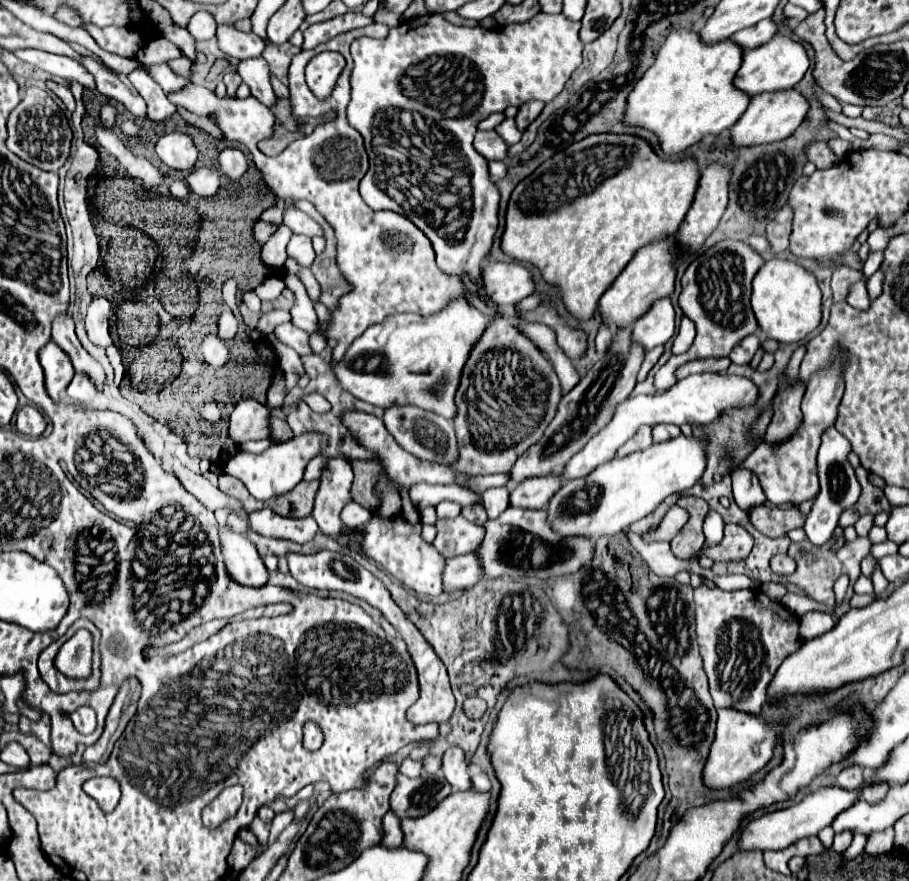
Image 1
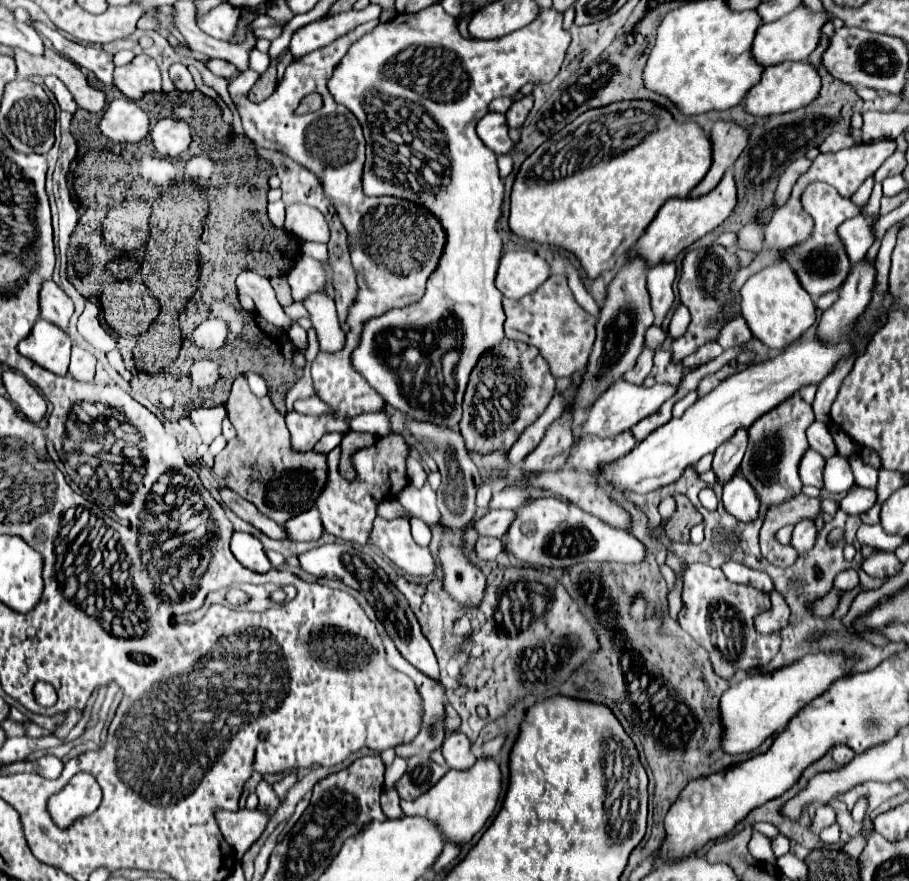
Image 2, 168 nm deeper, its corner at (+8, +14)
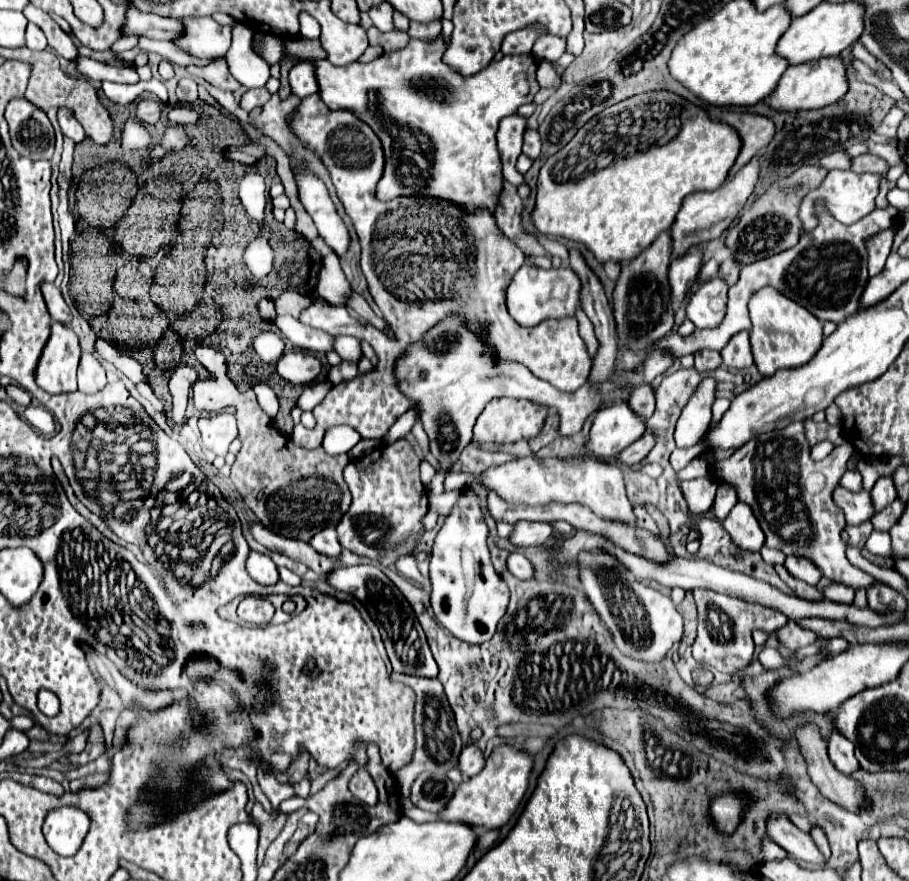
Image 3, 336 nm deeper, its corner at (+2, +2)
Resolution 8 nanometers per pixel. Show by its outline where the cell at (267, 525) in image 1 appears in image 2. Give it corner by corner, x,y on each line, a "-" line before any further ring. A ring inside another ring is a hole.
311,508
311,512
303,512
299,516
295,516
295,520
289,520
285,524
291,540
319,540
323,536
323,524
319,520
319,512
315,508

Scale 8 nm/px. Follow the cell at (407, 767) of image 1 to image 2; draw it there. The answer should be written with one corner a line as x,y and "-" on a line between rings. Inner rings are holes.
396,756
393,763
386,768
384,785
388,789
393,789
397,781
407,770
407,760

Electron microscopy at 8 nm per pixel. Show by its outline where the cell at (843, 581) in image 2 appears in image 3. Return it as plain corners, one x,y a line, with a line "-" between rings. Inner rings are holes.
831,584
825,590
825,598
833,600
833,602
843,602
843,604
851,604
855,598
855,590
845,586
845,584

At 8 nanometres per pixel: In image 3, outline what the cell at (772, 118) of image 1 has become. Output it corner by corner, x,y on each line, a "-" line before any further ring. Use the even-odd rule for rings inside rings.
825,58
819,62
807,62
799,66
789,66
777,88
767,98
767,104
777,112
799,112
799,110
817,110
825,108
829,104
835,104
843,94
847,92
847,78
845,78
845,66
841,58

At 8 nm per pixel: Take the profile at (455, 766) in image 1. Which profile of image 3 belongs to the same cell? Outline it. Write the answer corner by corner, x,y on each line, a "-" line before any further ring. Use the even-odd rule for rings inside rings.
467,744
463,750
461,750
461,756
459,756
459,770
465,778
471,778
475,774
479,774
485,766
485,758
481,754
481,750
475,746
475,744

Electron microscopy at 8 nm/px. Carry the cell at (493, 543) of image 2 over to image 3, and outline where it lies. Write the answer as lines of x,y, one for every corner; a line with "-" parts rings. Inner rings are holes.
511,552
509,554
509,558
507,558
507,570
513,576
521,578
521,580
533,578
533,566
531,566
531,562
523,554
519,554
519,552

